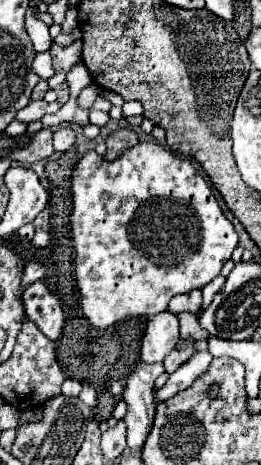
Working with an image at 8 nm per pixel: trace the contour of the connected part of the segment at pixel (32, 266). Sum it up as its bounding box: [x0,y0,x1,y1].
[20,260,46,295]

